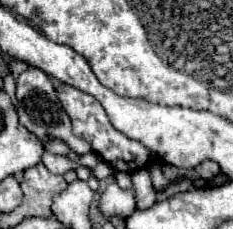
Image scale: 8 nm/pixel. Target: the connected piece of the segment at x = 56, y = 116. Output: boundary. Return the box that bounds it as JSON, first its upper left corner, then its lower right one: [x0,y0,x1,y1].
[16,67,92,153]

